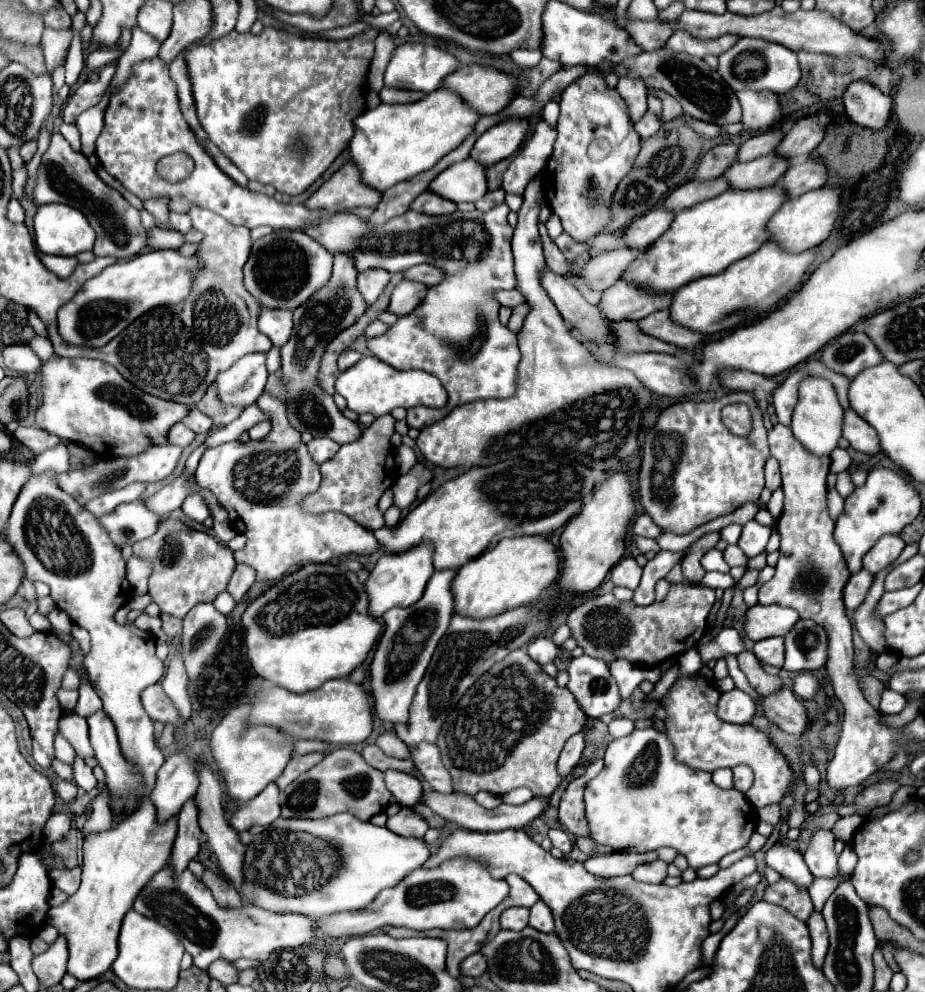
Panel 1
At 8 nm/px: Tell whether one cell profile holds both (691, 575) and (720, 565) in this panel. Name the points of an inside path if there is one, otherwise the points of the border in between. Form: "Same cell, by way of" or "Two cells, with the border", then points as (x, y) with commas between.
Two cells, with the border (707, 571), (701, 565), (701, 559), (704, 557), (704, 554), (707, 554), (710, 550), (712, 550), (712, 548), (717, 547)

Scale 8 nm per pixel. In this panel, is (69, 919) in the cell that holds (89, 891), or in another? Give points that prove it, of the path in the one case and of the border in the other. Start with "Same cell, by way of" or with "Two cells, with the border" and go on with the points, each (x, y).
Same cell, by way of (87, 913)

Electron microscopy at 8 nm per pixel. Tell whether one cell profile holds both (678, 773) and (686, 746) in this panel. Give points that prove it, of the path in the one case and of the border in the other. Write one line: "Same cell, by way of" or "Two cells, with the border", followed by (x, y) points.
Two cells, with the border (665, 732), (671, 743), (676, 747), (676, 756), (681, 763), (687, 764), (690, 768), (696, 770), (712, 773)

